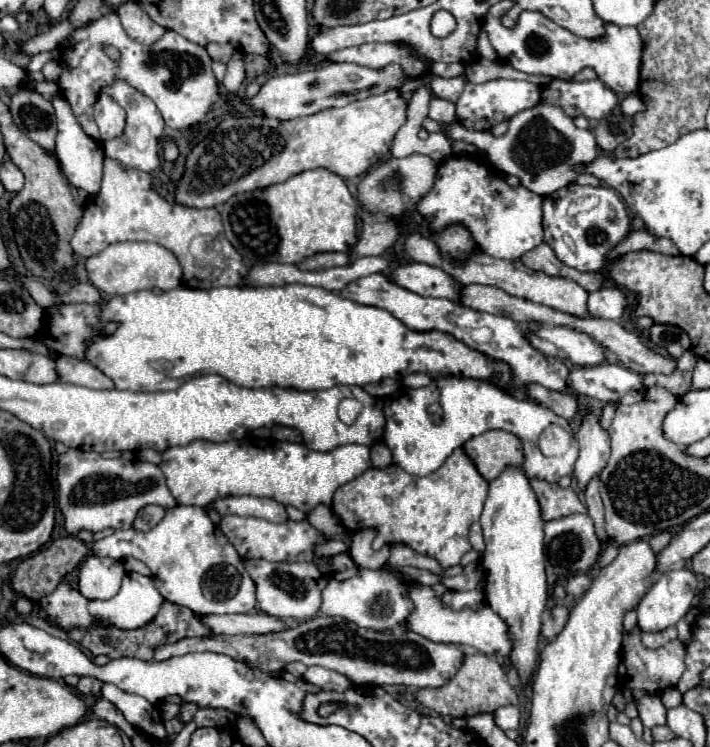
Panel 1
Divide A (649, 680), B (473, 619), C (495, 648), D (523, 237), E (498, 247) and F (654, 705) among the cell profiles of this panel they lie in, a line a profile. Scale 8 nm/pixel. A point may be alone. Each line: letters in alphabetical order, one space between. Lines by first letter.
A
B C
D E
F

